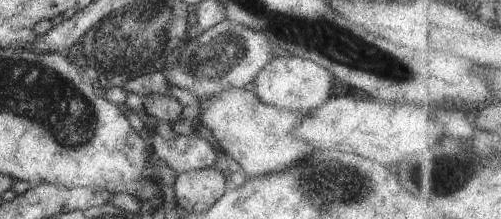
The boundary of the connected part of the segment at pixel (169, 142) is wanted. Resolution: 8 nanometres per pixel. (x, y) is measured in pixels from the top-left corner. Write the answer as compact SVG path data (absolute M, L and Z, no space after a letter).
M155 134L152 136L154 156L164 160L178 174L215 166L219 153L205 139L178 134L174 139L165 139Z

